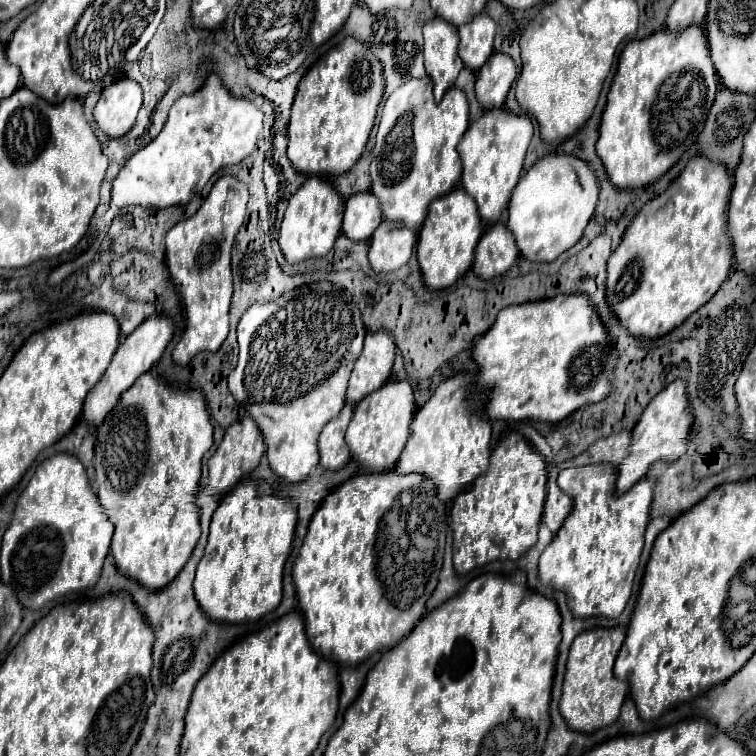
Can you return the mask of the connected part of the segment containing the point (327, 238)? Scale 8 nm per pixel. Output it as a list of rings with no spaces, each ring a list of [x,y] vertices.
[[[309,177],[299,191],[289,199],[281,229],[279,229],[279,245],[287,259],[287,263],[301,263],[305,259],[325,257],[335,239],[341,235],[341,219],[343,219],[343,199],[337,195],[333,185],[323,177]]]

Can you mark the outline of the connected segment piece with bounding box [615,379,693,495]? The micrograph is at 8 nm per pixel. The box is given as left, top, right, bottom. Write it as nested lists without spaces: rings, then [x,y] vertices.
[[[675,379],[669,383],[663,391],[659,391],[647,409],[643,411],[641,419],[631,431],[631,445],[629,445],[629,455],[625,461],[617,467],[617,485],[615,493],[623,495],[633,487],[641,477],[645,477],[649,465],[655,461],[677,461],[685,451],[687,451],[687,435],[693,423],[693,413],[691,405],[687,401],[687,383],[683,379]]]

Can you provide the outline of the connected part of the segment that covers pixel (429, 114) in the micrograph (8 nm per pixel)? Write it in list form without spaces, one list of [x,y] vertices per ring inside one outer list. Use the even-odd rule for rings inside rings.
[[[409,79],[383,105],[377,145],[371,161],[371,193],[379,199],[383,219],[419,231],[433,199],[459,185],[461,159],[457,143],[469,125],[469,103],[463,91],[449,89],[441,103],[431,103],[431,79]]]

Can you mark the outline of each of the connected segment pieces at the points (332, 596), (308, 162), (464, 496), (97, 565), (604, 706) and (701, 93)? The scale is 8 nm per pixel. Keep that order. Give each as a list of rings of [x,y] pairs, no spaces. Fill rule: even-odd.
[[[387,471],[387,473],[361,473],[361,475],[351,477],[343,485],[339,485],[333,493],[329,493],[327,499],[321,503],[321,507],[317,509],[317,513],[313,515],[313,519],[309,523],[307,537],[305,537],[303,547],[299,551],[299,557],[297,557],[295,565],[293,565],[293,583],[295,583],[295,589],[297,589],[299,607],[301,607],[303,615],[305,615],[305,621],[307,621],[307,635],[309,635],[307,639],[309,639],[311,647],[317,653],[325,655],[327,659],[331,659],[335,663],[345,663],[345,665],[359,665],[361,661],[365,661],[373,653],[395,647],[405,635],[409,635],[409,631],[423,617],[425,603],[431,597],[433,589],[437,587],[439,571],[441,571],[441,565],[443,565],[445,537],[447,537],[445,505],[443,505],[443,501],[437,499],[435,483],[429,481],[429,479],[425,479],[419,473],[409,473],[409,475],[401,475],[401,473],[395,473],[395,471]]]
[[[353,37],[343,39],[301,79],[287,127],[287,157],[305,175],[343,175],[361,157],[383,97],[379,59]]]
[[[509,433],[491,453],[491,463],[471,487],[455,497],[451,509],[453,565],[459,575],[495,559],[519,559],[537,543],[547,497],[547,463],[521,433]]]
[[[57,453],[49,459],[45,459],[43,463],[39,463],[35,475],[31,477],[29,485],[25,487],[25,491],[19,495],[19,501],[17,501],[17,507],[15,507],[15,513],[13,513],[13,521],[9,525],[9,529],[5,531],[3,535],[3,545],[1,545],[1,581],[5,581],[9,587],[13,587],[19,603],[27,609],[41,609],[45,607],[49,601],[61,597],[61,595],[67,595],[71,591],[81,591],[81,589],[87,589],[87,587],[93,587],[101,575],[101,567],[103,567],[103,561],[109,553],[109,543],[111,543],[111,537],[113,537],[113,523],[109,521],[109,517],[105,515],[97,495],[93,493],[91,485],[89,485],[89,479],[85,475],[85,469],[81,465],[81,461],[71,455],[71,453]]]
[[[591,629],[583,631],[575,637],[569,659],[567,673],[563,681],[563,695],[559,701],[559,711],[571,731],[577,733],[593,733],[611,725],[619,717],[619,709],[627,697],[627,683],[613,675],[613,663],[617,651],[625,641],[625,629]]]
[[[691,25],[681,33],[661,29],[645,39],[633,39],[625,45],[613,77],[607,105],[603,111],[597,155],[601,157],[609,181],[619,189],[641,189],[657,181],[681,155],[695,143],[703,131],[709,109],[717,93],[717,73],[709,57],[707,39],[701,27]]]

